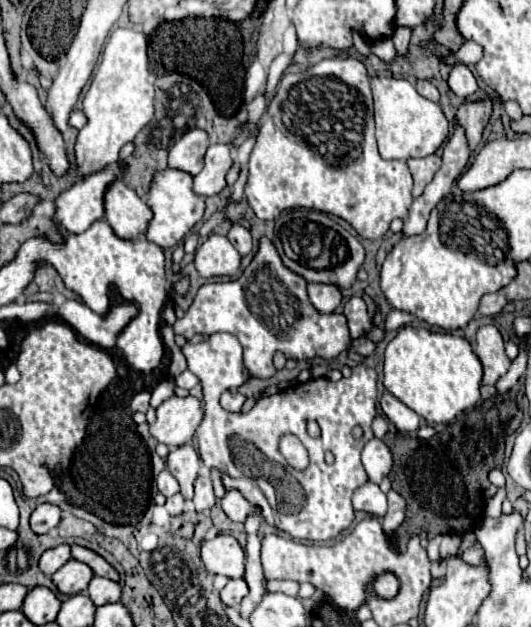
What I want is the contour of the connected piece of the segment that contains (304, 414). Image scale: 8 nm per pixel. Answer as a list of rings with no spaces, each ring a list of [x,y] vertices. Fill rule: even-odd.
[[[216,333],[204,343],[186,343],[182,353],[188,361],[188,369],[200,379],[204,389],[206,417],[196,431],[200,457],[206,469],[220,471],[226,491],[238,489],[250,505],[258,505],[258,509],[262,509],[262,517],[268,525],[298,541],[330,541],[346,531],[354,521],[352,495],[368,481],[360,453],[362,445],[374,437],[372,419],[378,417],[376,371],[356,365],[348,379],[340,379],[336,383],[326,377],[310,379],[308,383],[292,385],[278,394],[261,397],[246,414],[233,413],[220,407],[220,395],[230,386],[241,386],[247,381],[248,372],[242,361],[240,341],[230,333]],[[308,419],[318,421],[322,429],[320,437],[310,437],[306,433]],[[356,425],[364,429],[364,437],[360,441],[352,437],[352,429]],[[286,433],[296,435],[310,455],[310,465],[302,471],[290,469],[282,453],[278,453],[278,441]],[[326,451],[334,451],[336,461],[332,465],[324,461]]]

